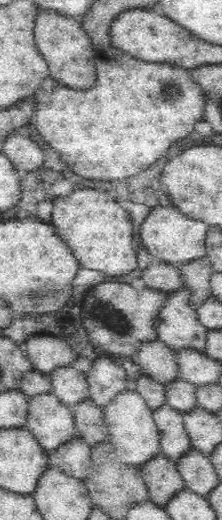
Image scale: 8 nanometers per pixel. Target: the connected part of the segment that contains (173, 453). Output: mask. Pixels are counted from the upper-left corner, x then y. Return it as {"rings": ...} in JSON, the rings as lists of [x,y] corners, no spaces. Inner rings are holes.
{"rings":[[[167,404],[152,409],[153,422],[159,433],[157,452],[172,461],[177,460],[190,447],[182,415]]]}

